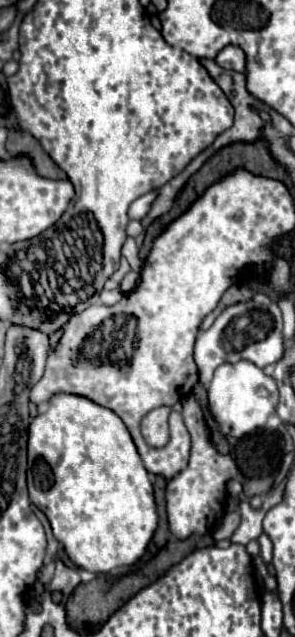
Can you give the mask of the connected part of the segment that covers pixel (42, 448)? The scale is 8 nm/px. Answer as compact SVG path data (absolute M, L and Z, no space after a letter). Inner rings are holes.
M53 394L49 400L49 410L41 412L29 424L29 466L27 466L27 486L31 502L47 516L53 536L65 546L67 556L83 570L89 572L111 572L121 566L133 564L143 556L155 528L157 510L153 498L153 484L149 472L135 450L135 442L123 420L77 394Z

